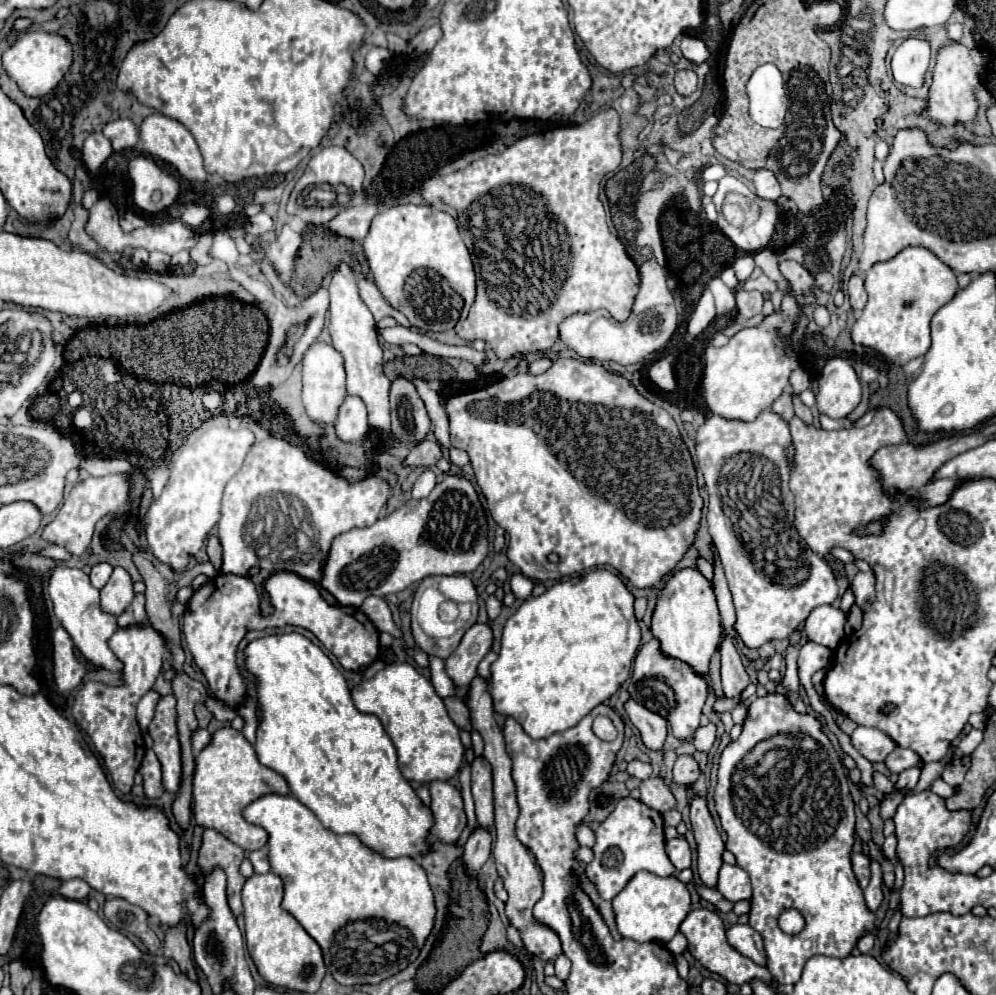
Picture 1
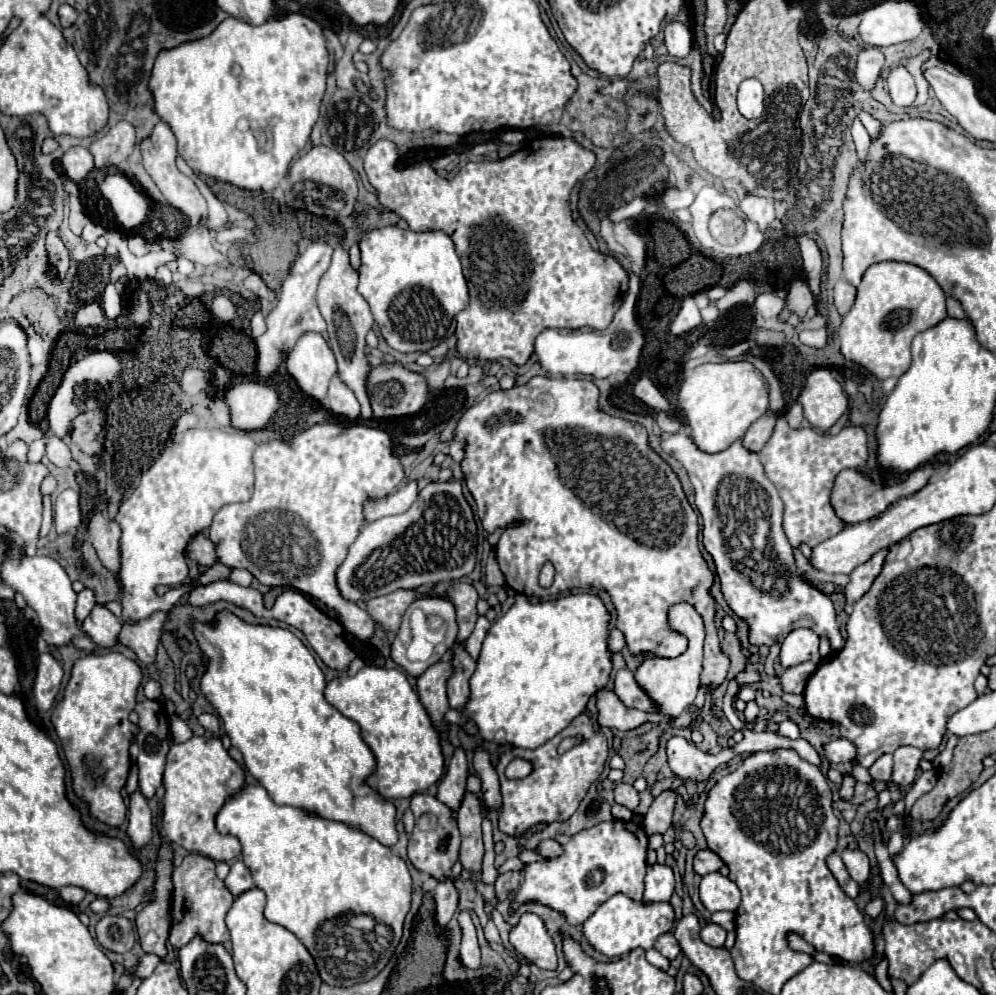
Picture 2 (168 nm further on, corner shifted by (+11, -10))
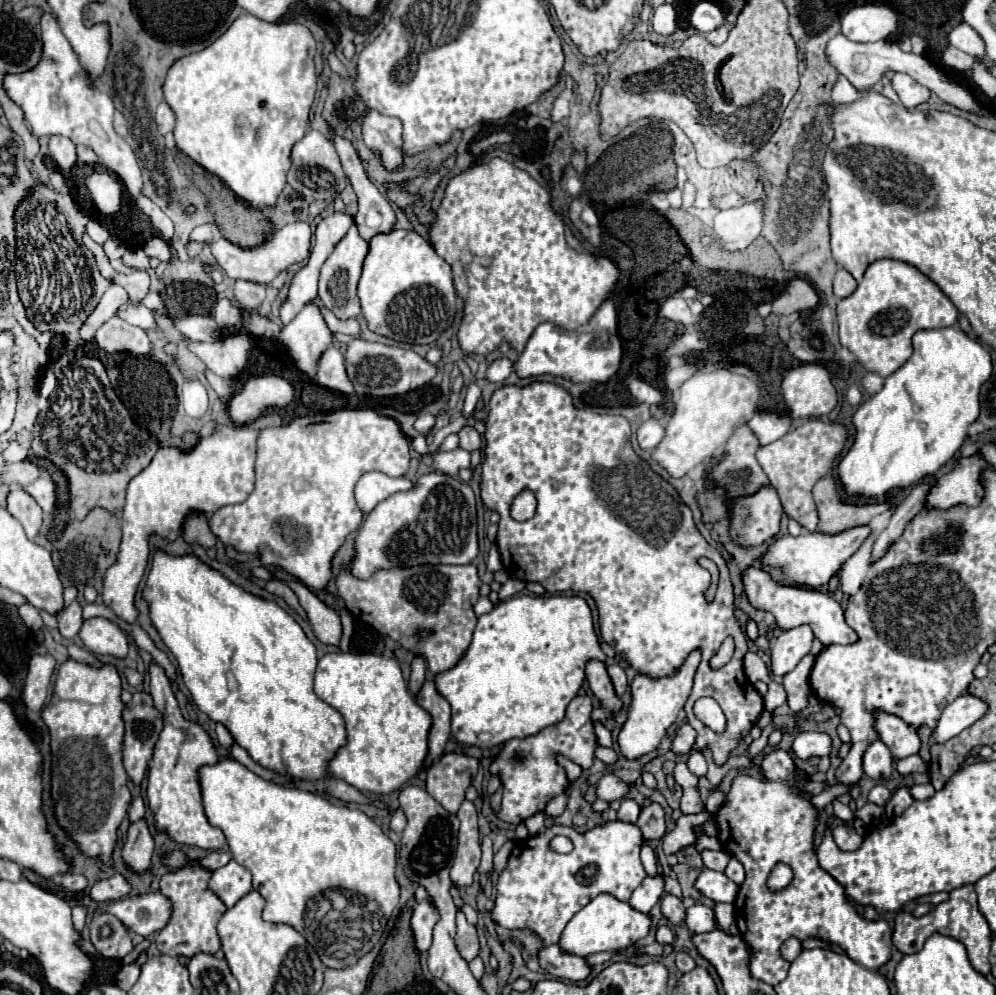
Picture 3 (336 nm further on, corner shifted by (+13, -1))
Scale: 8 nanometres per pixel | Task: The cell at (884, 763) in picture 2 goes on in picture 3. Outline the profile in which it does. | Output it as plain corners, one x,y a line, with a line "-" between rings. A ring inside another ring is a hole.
876,741
866,749
862,767
864,767
864,775
868,775
870,779
886,779
894,769
894,759
888,747
882,741

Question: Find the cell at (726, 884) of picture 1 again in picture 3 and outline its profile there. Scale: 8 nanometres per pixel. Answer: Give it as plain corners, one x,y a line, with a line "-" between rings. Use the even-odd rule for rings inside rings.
704,869
698,875
696,889
704,897
712,901
720,901
720,903
734,903
736,893
738,893
738,885
734,881
730,881
724,873
712,871
712,869

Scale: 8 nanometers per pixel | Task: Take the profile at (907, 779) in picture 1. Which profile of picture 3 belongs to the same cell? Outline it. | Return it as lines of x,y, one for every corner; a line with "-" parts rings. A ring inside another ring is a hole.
876,713
876,729
896,761
918,753
920,749
918,733
912,731
902,719
896,719
894,715

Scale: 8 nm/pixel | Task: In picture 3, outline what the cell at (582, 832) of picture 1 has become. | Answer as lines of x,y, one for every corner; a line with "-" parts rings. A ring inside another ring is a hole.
542,813
532,815
532,817
530,817
530,819
526,819
524,823
526,823
526,827
528,827
530,835
542,835
542,833
546,831
546,825
544,825
544,815
542,815

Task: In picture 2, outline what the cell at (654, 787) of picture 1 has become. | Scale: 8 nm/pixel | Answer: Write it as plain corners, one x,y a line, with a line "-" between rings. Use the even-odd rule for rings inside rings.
616,784
616,788
614,788
614,802
616,804
622,804
622,806
626,806
626,808
630,808
630,810
634,810
636,806
638,806
638,802
640,802
640,796
638,796
638,792
634,790
634,786
630,786
630,784

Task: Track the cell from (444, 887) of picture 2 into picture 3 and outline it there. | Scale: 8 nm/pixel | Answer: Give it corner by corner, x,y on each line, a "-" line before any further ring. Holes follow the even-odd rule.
426,897
424,901
420,901
414,907
412,929
414,929
414,937
416,937
416,949
420,953
424,953
432,945
432,929
438,923
438,919
440,919
440,915
438,915
438,909
436,909
432,897

